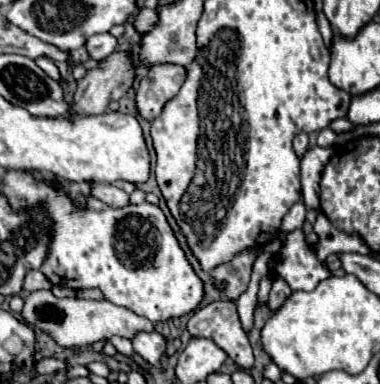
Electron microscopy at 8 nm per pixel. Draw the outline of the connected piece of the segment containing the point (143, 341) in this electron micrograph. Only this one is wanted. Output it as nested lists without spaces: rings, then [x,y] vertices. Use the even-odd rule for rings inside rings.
[[[157,330],[153,332],[137,332],[137,336],[133,336],[133,350],[147,360],[153,366],[161,368],[161,358],[165,354],[165,336],[159,334]]]

